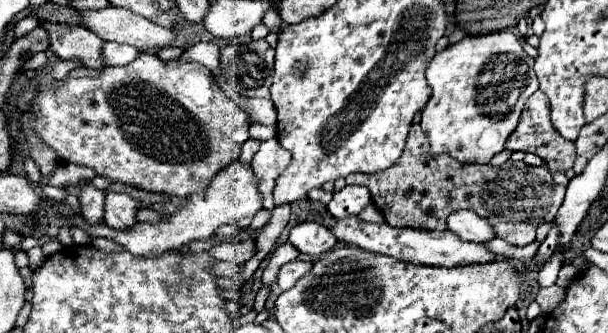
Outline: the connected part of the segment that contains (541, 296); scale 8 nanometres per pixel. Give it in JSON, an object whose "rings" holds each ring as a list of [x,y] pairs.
{"rings":[[[551,285],[547,289],[539,289],[537,293],[537,303],[541,307],[541,311],[547,315],[551,313],[553,309],[557,309],[557,305],[561,305],[561,301],[565,299],[565,289],[559,287],[559,285]]]}

